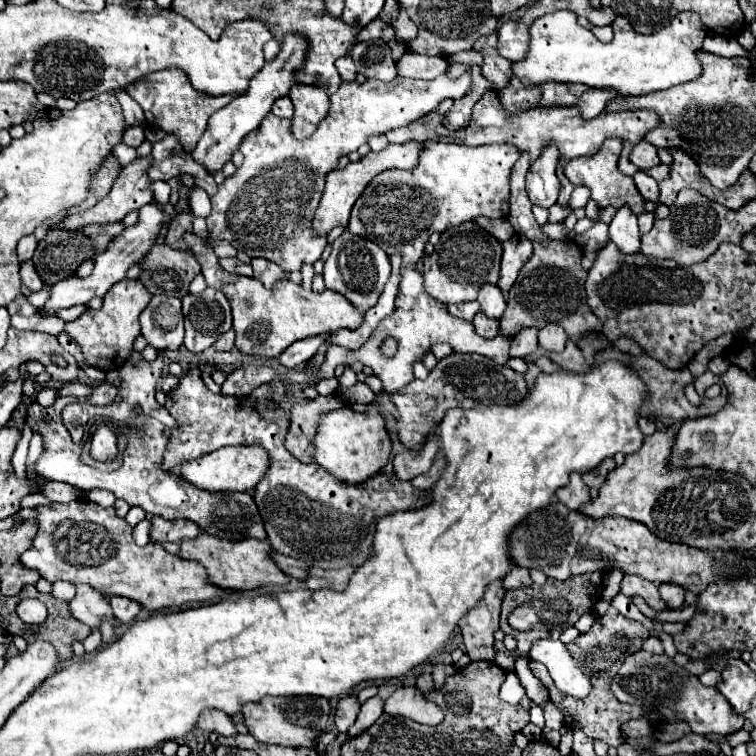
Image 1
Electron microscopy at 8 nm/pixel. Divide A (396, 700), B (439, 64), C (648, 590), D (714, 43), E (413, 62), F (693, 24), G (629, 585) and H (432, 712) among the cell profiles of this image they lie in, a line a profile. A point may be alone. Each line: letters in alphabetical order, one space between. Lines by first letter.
A H
B E
C G
D
F

